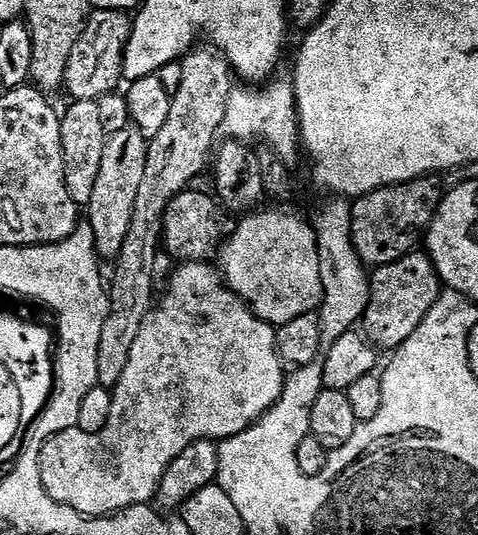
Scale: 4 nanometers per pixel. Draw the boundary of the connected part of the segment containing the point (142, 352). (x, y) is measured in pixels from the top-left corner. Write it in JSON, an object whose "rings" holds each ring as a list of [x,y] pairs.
{"rings":[[[185,262],[181,268],[169,280],[169,293],[156,301],[155,307],[147,314],[143,326],[139,326],[139,335],[135,338],[135,346],[131,346],[131,362],[127,362],[127,370],[123,370],[123,378],[119,378],[116,389],[113,392],[113,405],[111,406],[111,418],[99,434],[87,434],[82,428],[72,428],[66,432],[55,434],[46,440],[41,451],[41,481],[45,492],[52,500],[67,506],[74,514],[81,518],[100,518],[112,516],[115,512],[121,512],[125,508],[133,508],[136,504],[149,504],[157,496],[157,487],[161,484],[163,474],[167,466],[191,442],[196,440],[216,440],[225,442],[235,434],[252,428],[255,421],[260,418],[271,406],[277,404],[277,399],[285,389],[287,375],[286,365],[281,363],[281,355],[277,352],[277,328],[259,319],[253,313],[252,308],[229,289],[225,277],[212,263],[209,262]]]}

